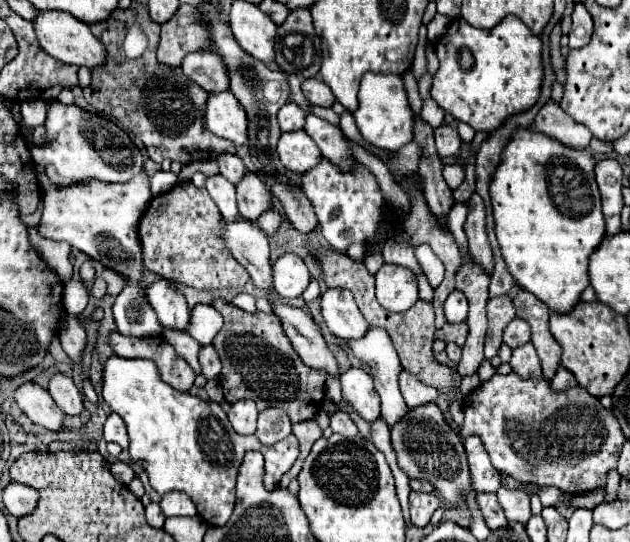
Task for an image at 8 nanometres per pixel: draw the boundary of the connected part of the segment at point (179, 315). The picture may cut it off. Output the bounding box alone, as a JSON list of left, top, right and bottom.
[147,280,191,330]

